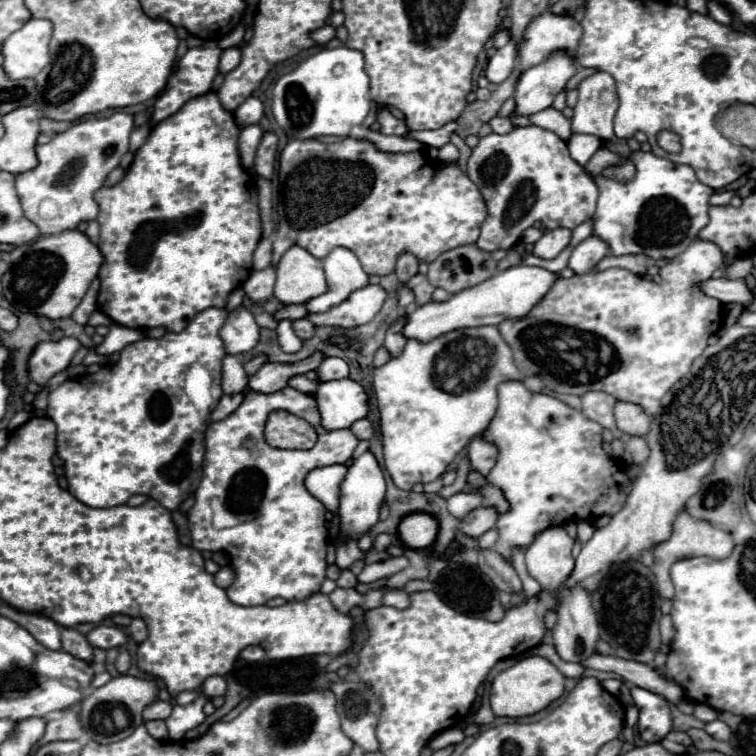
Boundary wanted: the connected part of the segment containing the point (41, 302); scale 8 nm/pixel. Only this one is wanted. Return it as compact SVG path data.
M80 229L42 235L30 243L26 255L2 277L4 297L12 303L14 311L30 311L48 319L70 317L98 275L102 261L104 257L100 247L92 243L90 237Z

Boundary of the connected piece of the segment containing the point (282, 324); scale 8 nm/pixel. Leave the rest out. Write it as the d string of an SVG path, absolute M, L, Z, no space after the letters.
M288 319L278 321L276 333L278 333L278 343L280 343L280 347L282 347L284 353L296 353L296 351L300 351L302 339L296 337L296 333L292 329L292 323Z

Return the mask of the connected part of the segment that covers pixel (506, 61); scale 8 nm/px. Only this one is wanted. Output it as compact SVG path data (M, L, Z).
M508 43L496 51L496 55L490 59L484 75L490 83L502 83L504 79L508 79L512 75L514 67L516 67L516 53L514 53L514 45Z

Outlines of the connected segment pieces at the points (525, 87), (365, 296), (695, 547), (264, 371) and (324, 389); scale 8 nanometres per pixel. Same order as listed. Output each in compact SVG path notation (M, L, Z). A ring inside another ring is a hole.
M566 51L550 53L542 63L522 73L516 85L516 113L532 115L552 105L554 97L576 73L576 59Z
M366 285L350 293L348 299L334 305L326 313L310 313L308 319L314 325L332 325L352 329L364 325L374 319L374 315L382 309L386 299L386 291L380 285Z
M686 511L678 513L678 517L672 523L672 535L670 539L654 545L654 565L652 571L656 575L656 585L658 585L658 593L662 599L672 599L674 597L674 585L670 581L670 567L674 565L674 561L680 559L688 559L688 557L712 557L712 559L726 559L734 549L734 541L732 535L710 525L708 521L698 521L694 517L690 517Z
M314 351L308 359L302 359L296 363L266 363L258 373L254 373L254 377L248 379L248 385L254 391L276 393L290 381L290 377L314 371L320 367L322 361L324 361L324 353Z
M352 379L322 381L314 397L320 407L322 425L330 431L350 427L368 415L366 391Z

